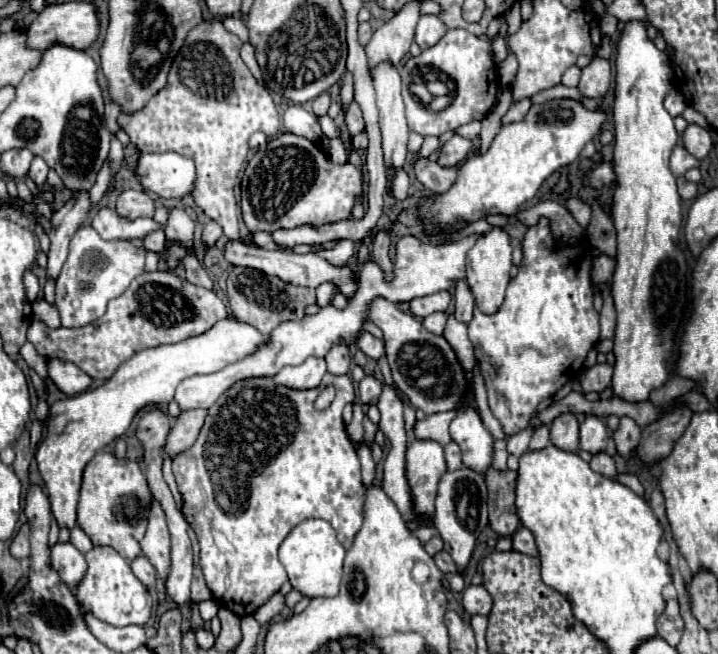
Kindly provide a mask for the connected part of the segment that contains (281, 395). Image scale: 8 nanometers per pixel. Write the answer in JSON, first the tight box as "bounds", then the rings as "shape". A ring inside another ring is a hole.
{"bounds":[173,373,365,617],"shape":[[[327,373],[321,381],[319,387],[315,389],[307,389],[307,391],[299,391],[299,389],[289,389],[289,387],[283,387],[283,385],[275,385],[271,377],[255,377],[255,379],[243,379],[235,385],[231,385],[219,399],[213,407],[209,407],[209,415],[205,419],[205,425],[197,437],[197,441],[187,449],[187,451],[181,451],[179,455],[173,457],[173,475],[175,475],[175,481],[177,481],[177,487],[179,487],[179,493],[183,495],[183,515],[187,519],[187,523],[191,525],[191,529],[197,533],[197,539],[199,539],[199,547],[201,547],[201,567],[203,567],[203,575],[205,575],[205,581],[207,581],[207,587],[209,591],[213,593],[213,599],[227,607],[229,611],[233,611],[237,617],[245,617],[245,615],[253,615],[261,605],[265,605],[279,589],[281,585],[287,581],[287,571],[285,567],[279,563],[277,559],[277,549],[281,545],[281,541],[289,535],[289,531],[299,525],[301,521],[309,519],[309,517],[319,517],[319,519],[325,519],[331,523],[331,527],[335,529],[337,533],[337,539],[339,543],[349,549],[351,543],[353,543],[353,537],[357,535],[357,531],[361,529],[361,523],[363,523],[363,501],[365,501],[365,487],[361,483],[361,467],[359,467],[359,457],[357,457],[357,451],[351,443],[351,439],[347,437],[347,431],[345,431],[345,423],[343,423],[343,407],[349,403],[349,401],[355,401],[355,387],[353,387],[353,381],[347,377],[347,375],[331,375]],[[333,383],[337,387],[337,395],[333,399],[333,403],[323,409],[323,411],[317,411],[313,407],[313,401],[315,397],[329,385]]]}

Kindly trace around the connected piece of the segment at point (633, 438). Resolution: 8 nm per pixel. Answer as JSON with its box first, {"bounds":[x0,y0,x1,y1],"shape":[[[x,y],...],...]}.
{"bounds":[613,417,641,459],"shape":[[[621,417],[619,429],[613,433],[613,439],[617,445],[617,453],[627,459],[635,451],[635,447],[639,445],[641,427],[631,417]]]}

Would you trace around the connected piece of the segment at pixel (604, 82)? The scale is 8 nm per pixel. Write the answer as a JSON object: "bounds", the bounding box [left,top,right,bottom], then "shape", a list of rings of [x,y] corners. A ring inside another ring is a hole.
{"bounds":[579,57,611,97],"shape":[[[595,57],[583,71],[579,81],[579,91],[585,97],[603,97],[611,85],[611,65],[609,61]]]}

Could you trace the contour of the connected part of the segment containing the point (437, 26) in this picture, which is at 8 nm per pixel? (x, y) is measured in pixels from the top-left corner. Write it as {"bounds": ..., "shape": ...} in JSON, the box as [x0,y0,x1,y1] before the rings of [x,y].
{"bounds":[415,15,447,49],"shape":[[[423,15],[415,29],[415,41],[421,49],[427,49],[427,47],[433,47],[445,35],[445,31],[447,27],[437,15]]]}

